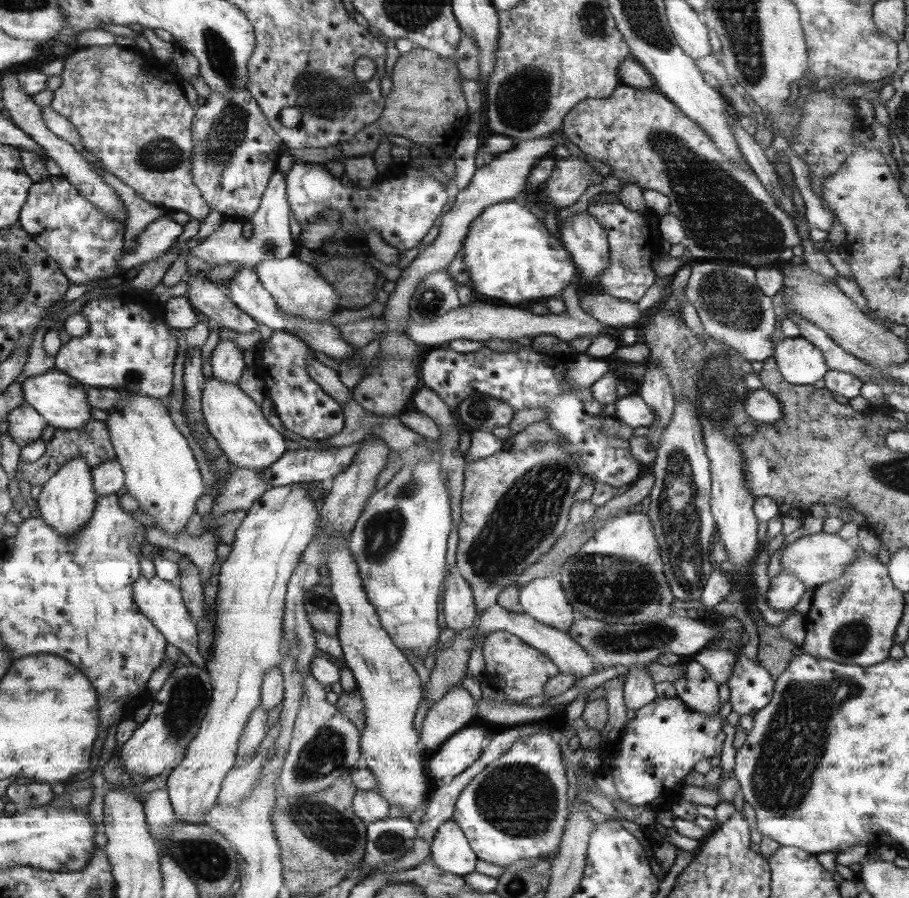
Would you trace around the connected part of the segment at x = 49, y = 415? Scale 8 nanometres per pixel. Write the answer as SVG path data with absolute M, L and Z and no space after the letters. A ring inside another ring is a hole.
M56 366L46 373L28 378L24 383L26 400L57 429L79 430L95 420L94 407L88 399L88 386Z

